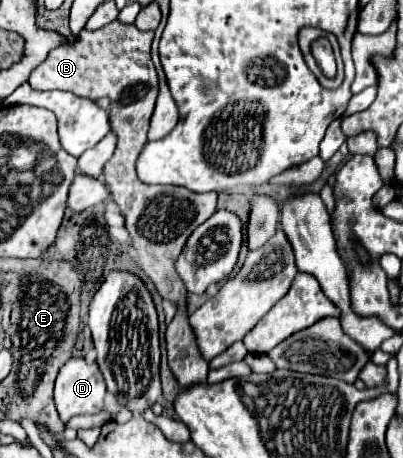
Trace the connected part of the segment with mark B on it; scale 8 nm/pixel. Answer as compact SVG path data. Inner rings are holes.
M119 20L89 32L81 30L77 38L49 52L43 64L31 72L29 84L33 90L65 90L87 98L111 98L111 130L117 134L119 144L113 158L105 164L103 178L111 190L113 200L125 212L125 226L133 236L133 248L137 250L139 266L153 278L159 294L165 300L177 304L173 324L167 326L167 352L169 366L177 376L181 388L195 382L205 382L209 364L201 358L201 350L195 334L189 326L187 314L187 288L179 274L175 274L175 258L183 252L183 246L191 232L213 216L217 210L217 192L195 194L193 190L179 186L151 186L139 182L135 174L135 162L143 144L147 144L147 126L155 108L157 98L157 72L151 62L151 40L153 32L139 30L135 24L123 24Z

